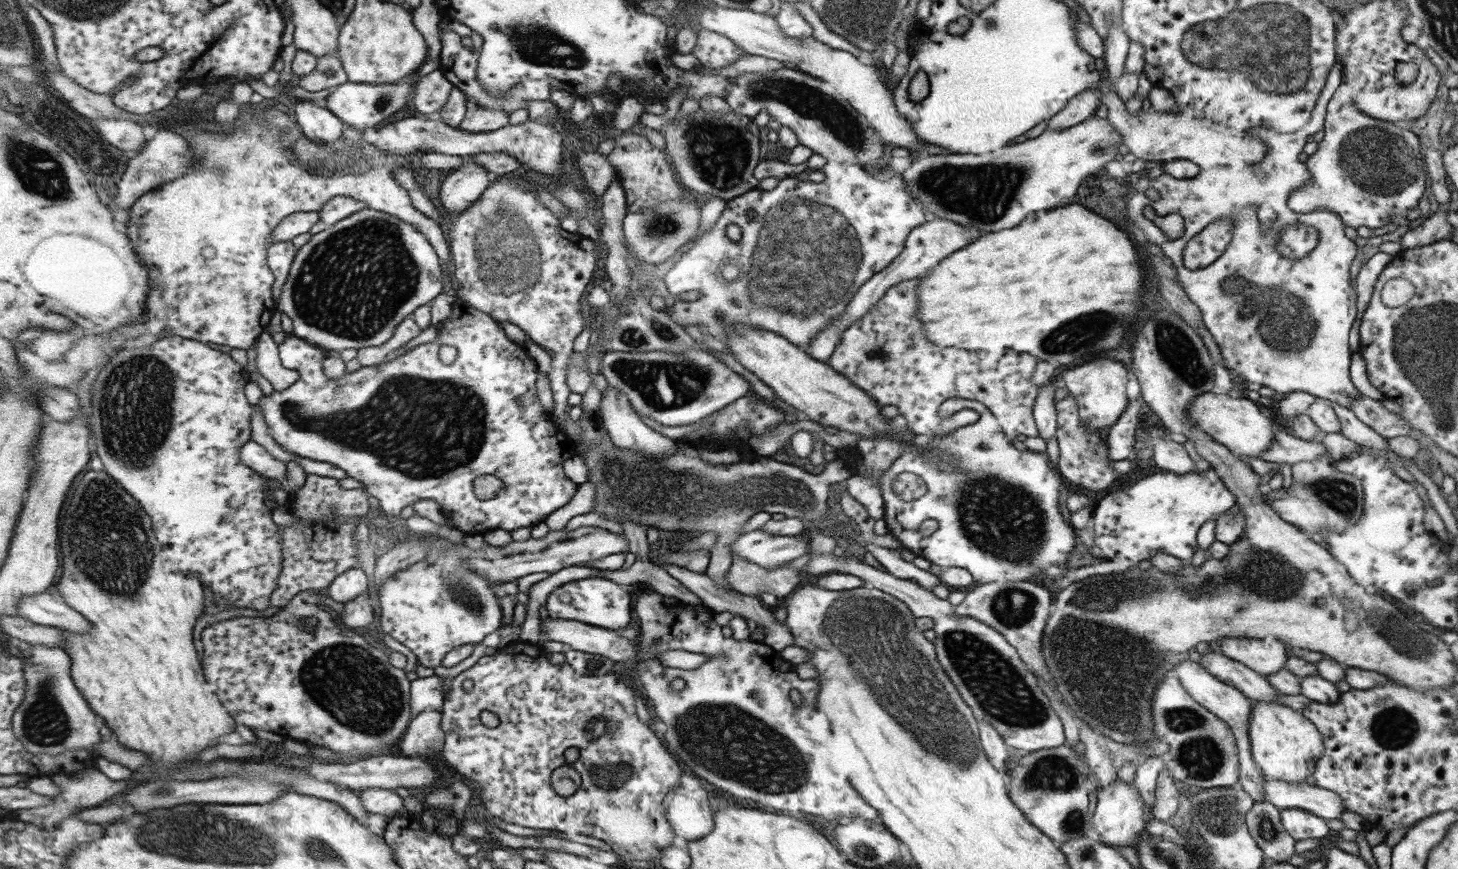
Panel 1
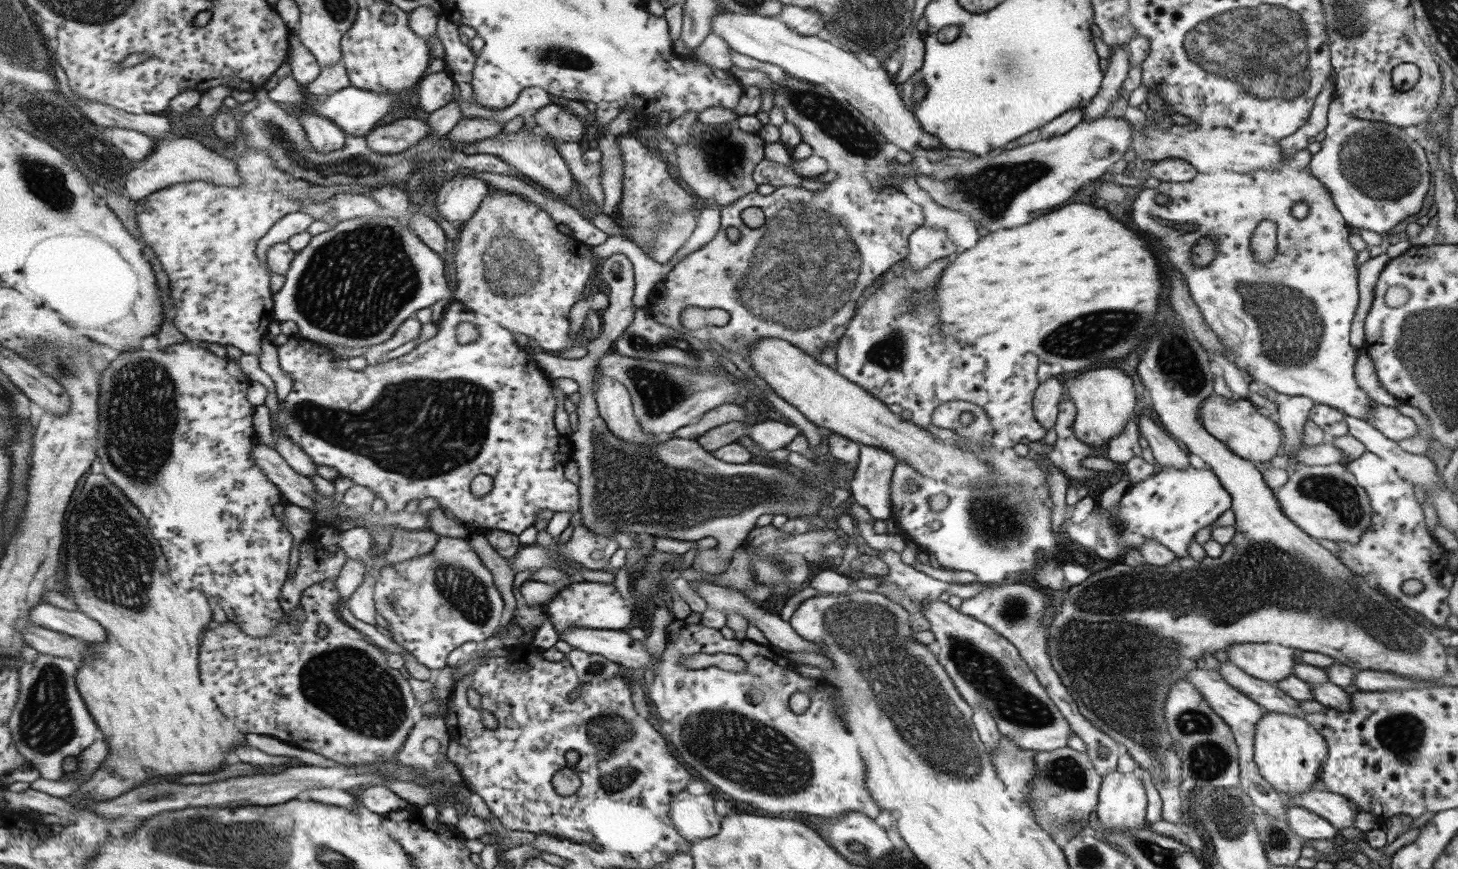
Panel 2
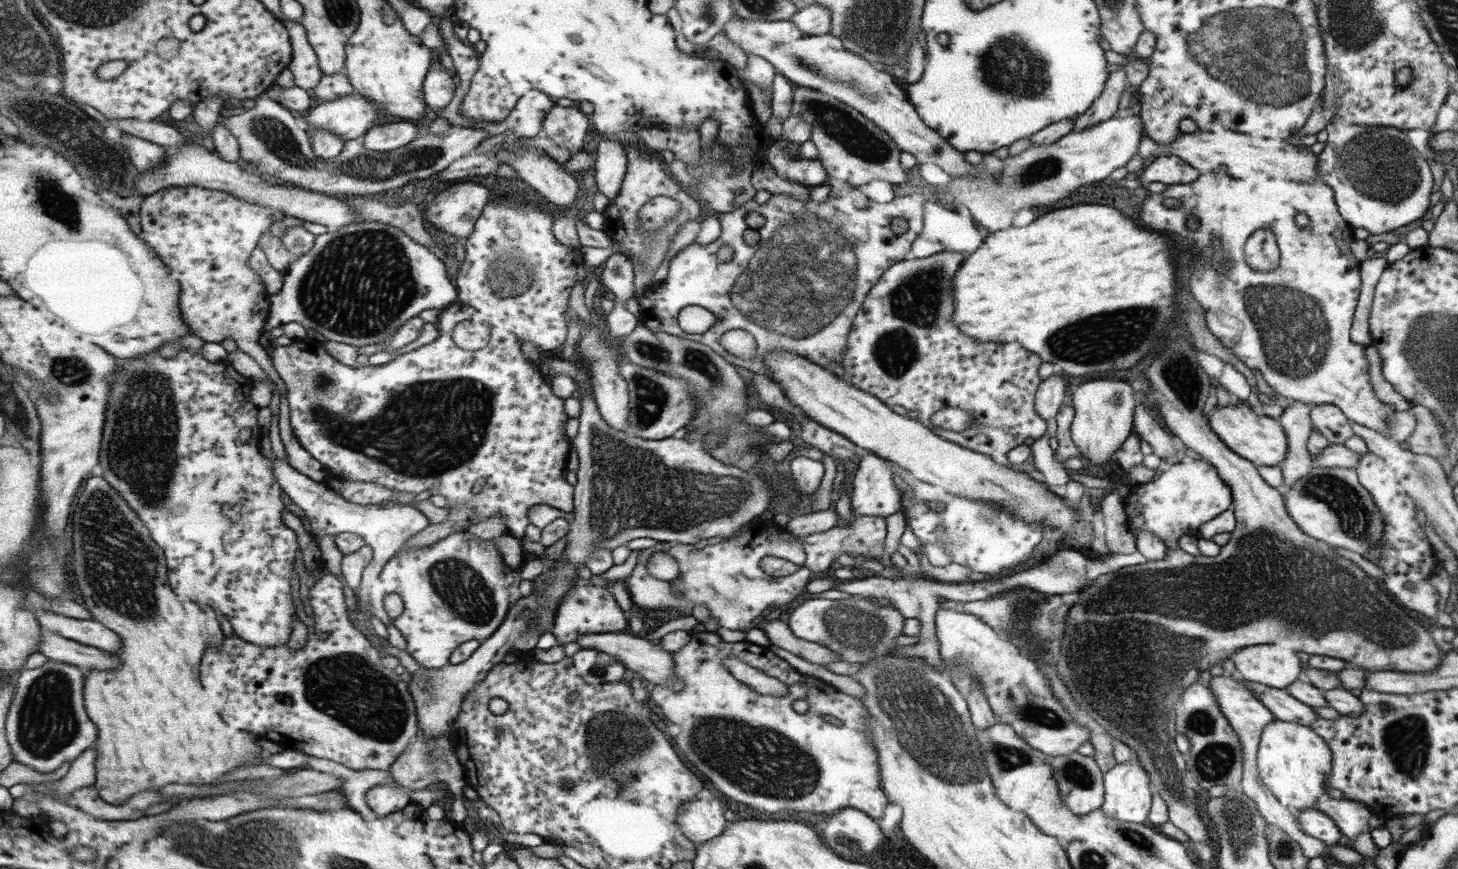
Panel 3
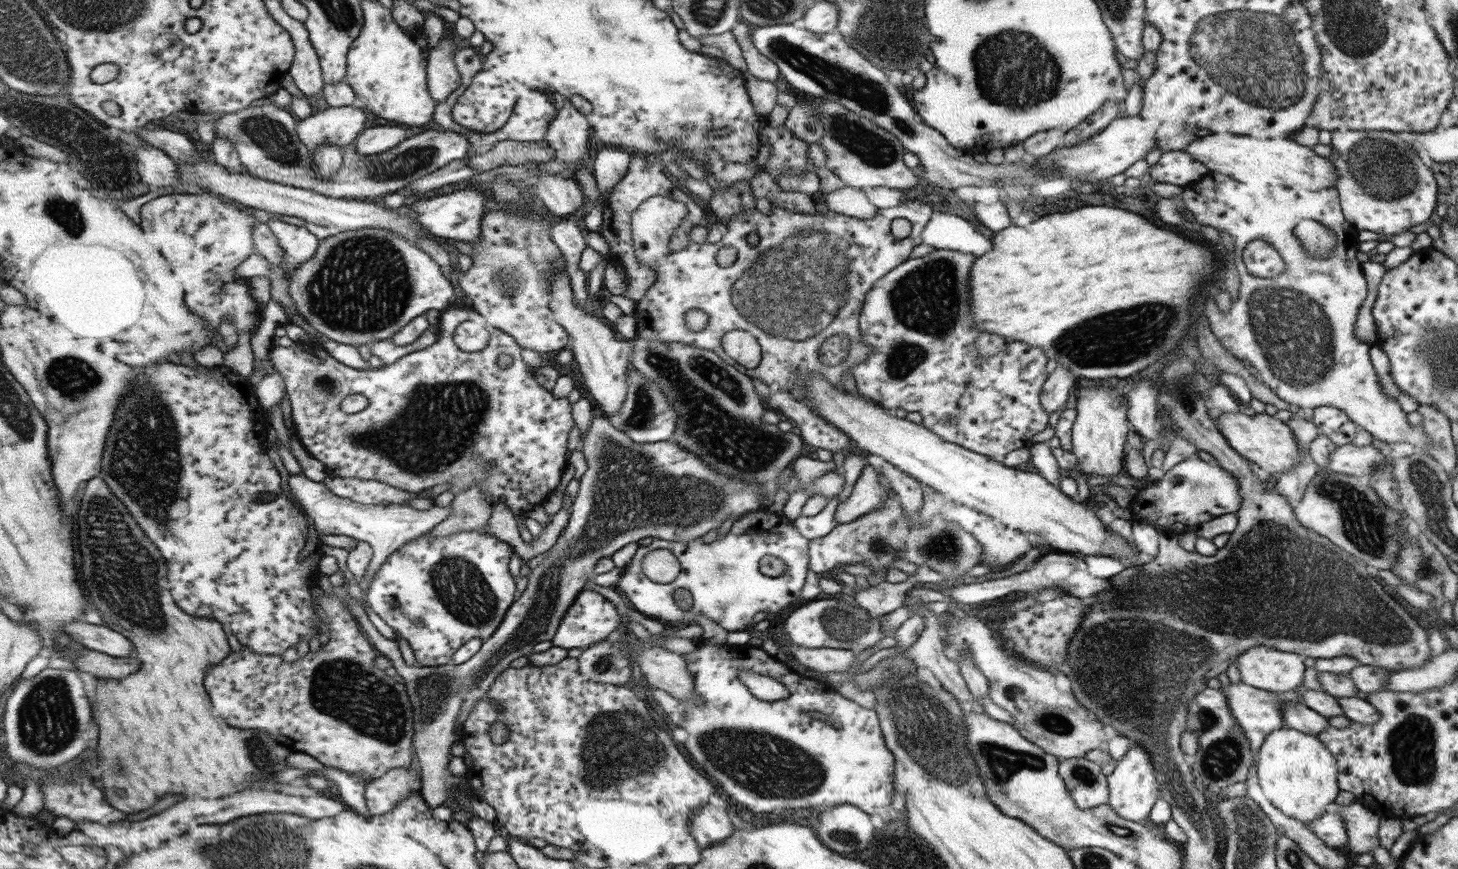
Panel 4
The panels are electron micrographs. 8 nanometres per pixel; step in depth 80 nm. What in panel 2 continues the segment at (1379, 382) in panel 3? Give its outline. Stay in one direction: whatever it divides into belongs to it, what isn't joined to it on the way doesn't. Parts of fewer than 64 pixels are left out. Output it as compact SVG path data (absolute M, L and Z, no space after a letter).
M1363 347L1358 348L1353 376L1356 385L1375 403L1384 404L1390 407L1400 403L1395 396L1389 394L1389 392L1378 383L1373 363L1370 361Z

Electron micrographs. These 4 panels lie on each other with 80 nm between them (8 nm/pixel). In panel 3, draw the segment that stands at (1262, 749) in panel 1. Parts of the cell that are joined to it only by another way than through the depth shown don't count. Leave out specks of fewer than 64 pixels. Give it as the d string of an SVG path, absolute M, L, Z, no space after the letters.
M1273 719L1259 737L1256 750L1259 782L1294 816L1314 808L1316 800L1331 788L1329 747L1308 726Z

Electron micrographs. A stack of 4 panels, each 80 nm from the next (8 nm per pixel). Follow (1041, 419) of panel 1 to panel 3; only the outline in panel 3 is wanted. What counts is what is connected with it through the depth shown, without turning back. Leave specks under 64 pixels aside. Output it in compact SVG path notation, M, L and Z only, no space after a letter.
M1051 375L1038 384L1034 394L1034 409L1043 420L1049 420L1057 414L1063 404L1065 386L1067 379L1061 375Z

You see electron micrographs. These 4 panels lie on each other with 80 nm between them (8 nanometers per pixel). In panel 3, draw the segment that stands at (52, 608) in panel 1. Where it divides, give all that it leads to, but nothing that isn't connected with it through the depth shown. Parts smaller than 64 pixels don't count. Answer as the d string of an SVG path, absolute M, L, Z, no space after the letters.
M52 611L40 612L42 615L37 619L45 631L66 636L70 638L69 640L107 650L113 654L123 648L121 636L97 620L71 618Z

